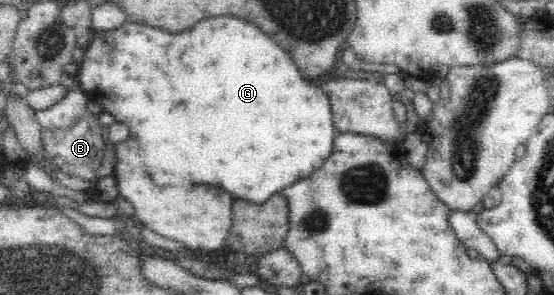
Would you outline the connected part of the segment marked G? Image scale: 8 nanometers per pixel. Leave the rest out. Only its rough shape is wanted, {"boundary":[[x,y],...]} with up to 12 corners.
{"boundary":[[257,26],[94,30],[80,88],[159,186],[258,205],[331,154]]}

